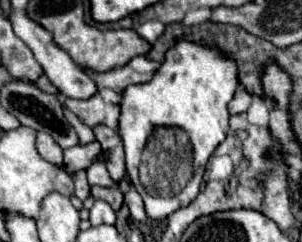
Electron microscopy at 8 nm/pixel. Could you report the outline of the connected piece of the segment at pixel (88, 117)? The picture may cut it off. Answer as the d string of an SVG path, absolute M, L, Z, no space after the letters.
M96 92L94 96L86 100L74 100L74 98L64 98L64 104L90 128L96 124L106 124L108 128L116 130L118 128L118 116L120 116L120 106L104 102L102 96Z

